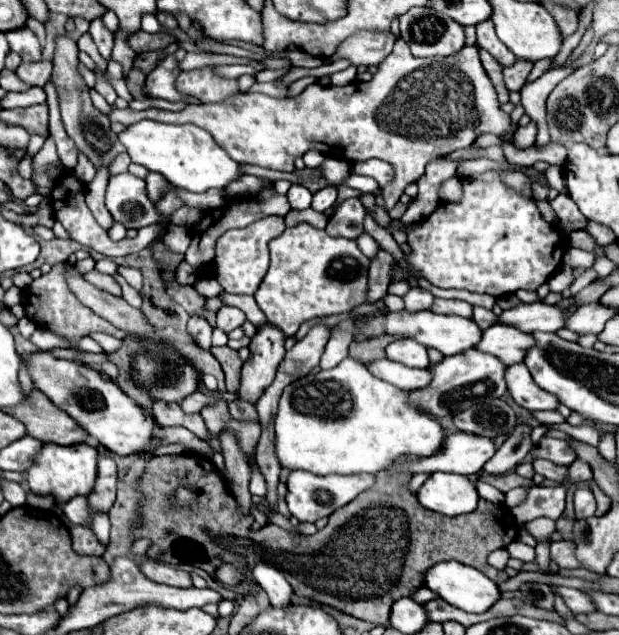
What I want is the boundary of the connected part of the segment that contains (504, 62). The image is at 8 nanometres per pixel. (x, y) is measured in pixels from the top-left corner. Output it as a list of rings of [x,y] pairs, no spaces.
[[[490,19],[478,23],[476,33],[478,33],[478,45],[482,49],[486,49],[502,67],[514,65],[514,61],[516,61],[514,53],[510,53],[510,49],[506,49],[506,45],[502,45],[502,41],[496,37],[494,23]]]

